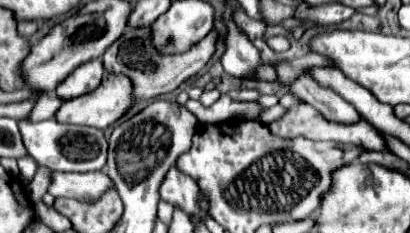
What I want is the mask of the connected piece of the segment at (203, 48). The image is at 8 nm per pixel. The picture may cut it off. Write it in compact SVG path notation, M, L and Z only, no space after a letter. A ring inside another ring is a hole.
M126 27L126 31L122 33L120 39L116 39L116 43L112 43L104 57L104 69L106 73L122 73L126 77L130 77L132 87L134 87L134 101L142 101L142 99L156 99L164 93L174 91L182 81L186 81L188 77L196 75L198 71L204 69L204 65L208 63L208 59L214 53L214 43L216 43L216 33L208 33L200 43L196 43L190 51L180 53L180 55L160 55L152 45L150 45L150 27L142 27L142 29L132 29Z

